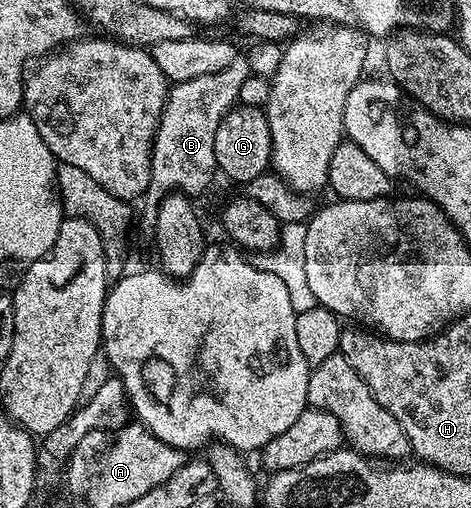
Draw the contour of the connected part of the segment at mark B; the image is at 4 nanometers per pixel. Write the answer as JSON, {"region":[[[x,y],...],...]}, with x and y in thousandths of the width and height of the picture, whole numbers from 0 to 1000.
{"region":[[[505,110],[473,134],[473,142],[456,142],[448,150],[414,150],[414,157],[369,161],[357,171],[350,191],[350,211],[344,215],[342,232],[335,236],[333,264],[325,274],[325,311],[321,315],[318,362],[304,384],[308,407],[295,413],[299,453],[308,465],[323,463],[333,433],[338,402],[359,382],[399,382],[420,386],[452,358],[452,348],[463,348],[461,317],[456,315],[456,260],[465,260],[465,244],[482,220],[505,207],[507,171],[516,157],[531,150],[527,112]]]}

